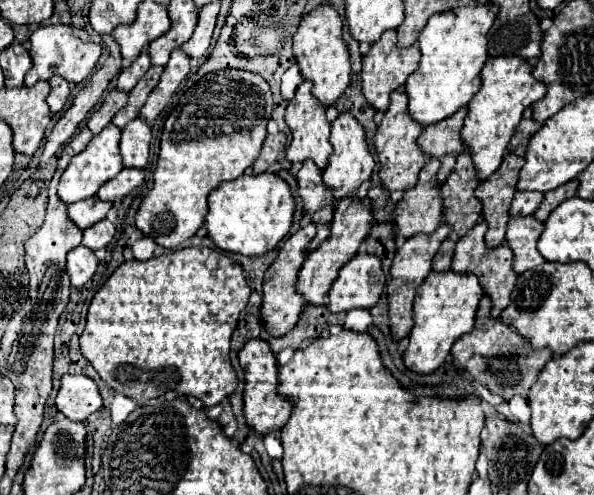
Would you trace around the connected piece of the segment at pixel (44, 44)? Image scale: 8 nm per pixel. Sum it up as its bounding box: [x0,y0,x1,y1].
[25,26,101,114]

